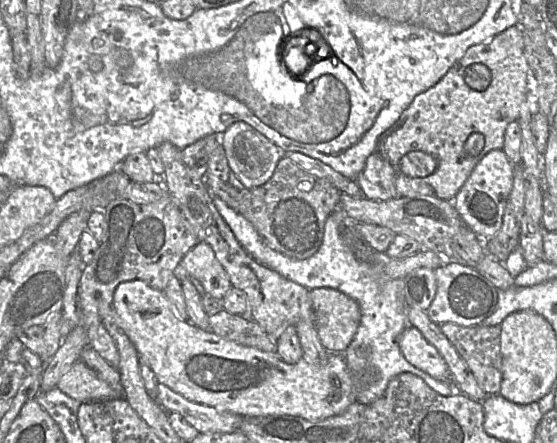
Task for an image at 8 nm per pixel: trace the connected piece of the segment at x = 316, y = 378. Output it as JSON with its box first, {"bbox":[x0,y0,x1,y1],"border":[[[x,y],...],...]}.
{"bbox":[113,280,377,421],"border":[[[130,280],[120,283],[113,294],[113,305],[120,318],[121,326],[127,334],[130,341],[135,346],[141,364],[147,364],[154,372],[158,383],[164,384],[174,392],[182,395],[196,403],[204,404],[223,413],[237,414],[244,416],[296,416],[306,420],[317,421],[333,417],[343,413],[349,406],[358,402],[358,394],[367,386],[371,385],[377,379],[377,372],[373,369],[364,369],[361,371],[352,371],[342,353],[329,353],[327,361],[323,366],[309,364],[304,359],[300,359],[295,364],[285,363],[276,352],[265,352],[254,347],[243,346],[231,340],[222,338],[213,333],[209,327],[207,329],[199,328],[187,319],[184,320],[174,311],[174,307],[168,301],[161,290],[157,290],[142,280]]]}

